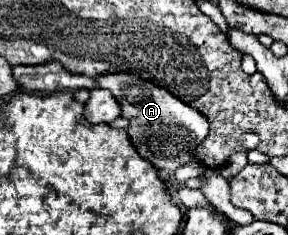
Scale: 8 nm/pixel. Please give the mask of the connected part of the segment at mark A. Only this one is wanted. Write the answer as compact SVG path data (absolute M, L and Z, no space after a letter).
M100 74L96 76L96 88L110 90L120 104L120 116L130 120L128 136L136 152L148 160L154 168L174 174L180 164L194 158L192 150L206 138L208 120L198 110L186 106L166 88L152 84L150 80L132 74Z

